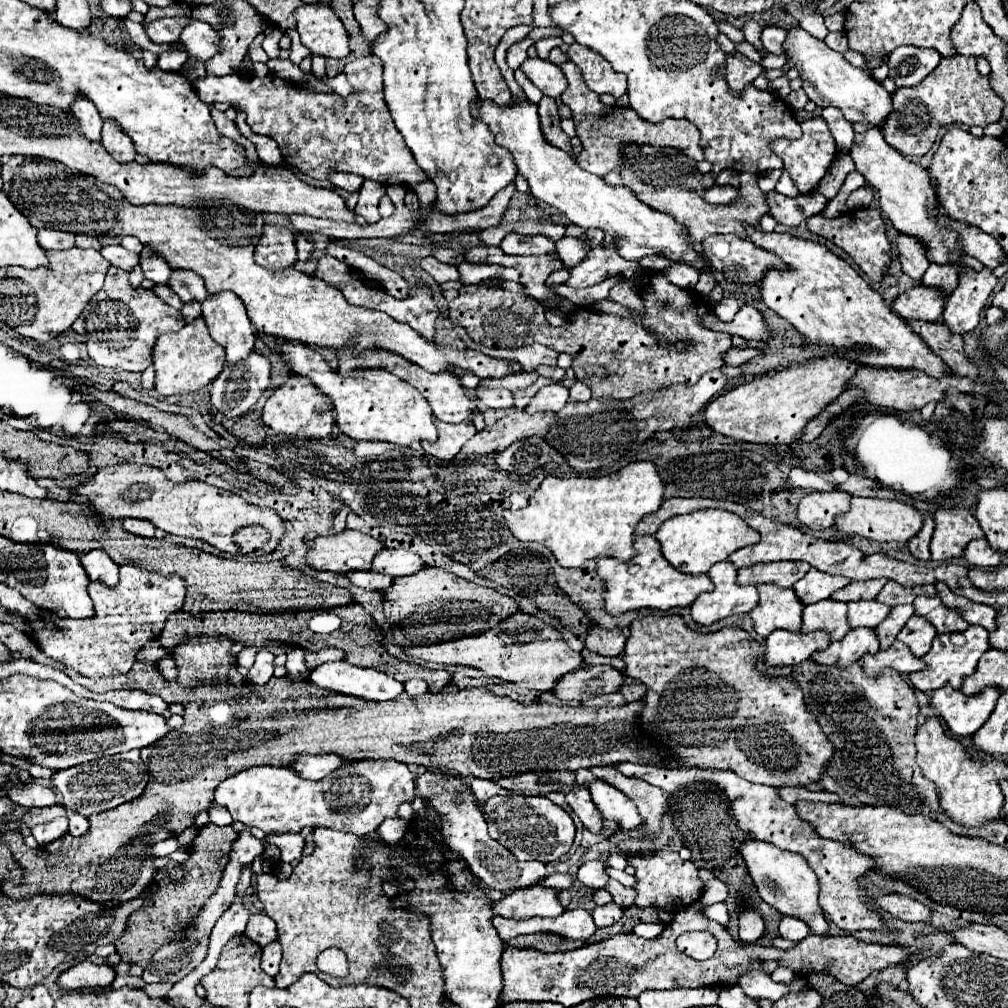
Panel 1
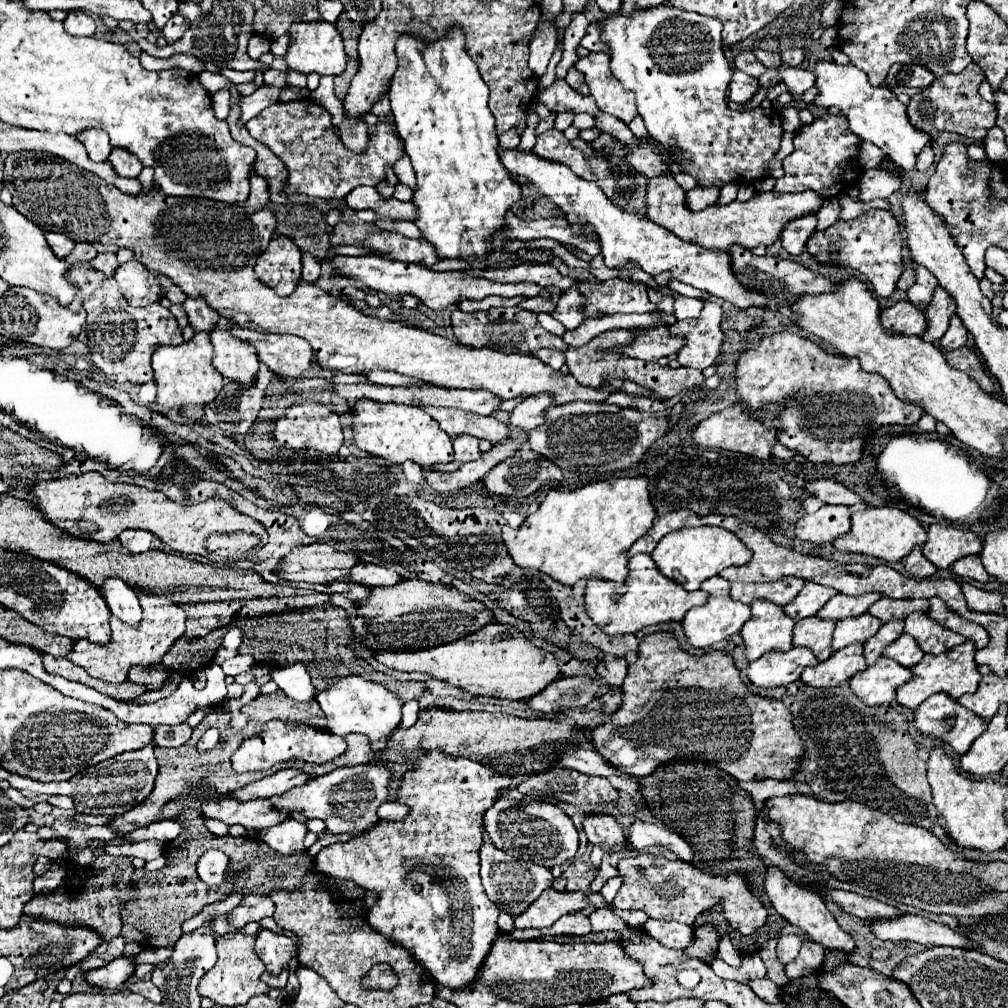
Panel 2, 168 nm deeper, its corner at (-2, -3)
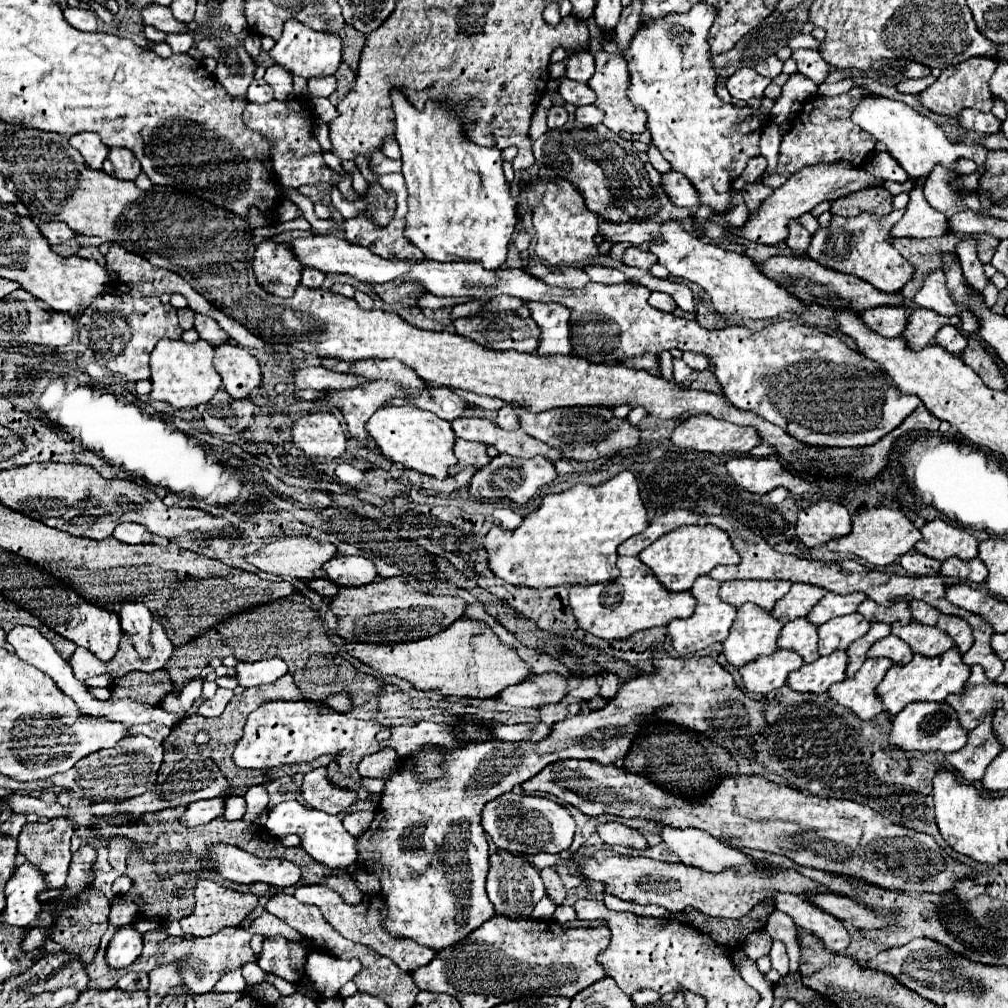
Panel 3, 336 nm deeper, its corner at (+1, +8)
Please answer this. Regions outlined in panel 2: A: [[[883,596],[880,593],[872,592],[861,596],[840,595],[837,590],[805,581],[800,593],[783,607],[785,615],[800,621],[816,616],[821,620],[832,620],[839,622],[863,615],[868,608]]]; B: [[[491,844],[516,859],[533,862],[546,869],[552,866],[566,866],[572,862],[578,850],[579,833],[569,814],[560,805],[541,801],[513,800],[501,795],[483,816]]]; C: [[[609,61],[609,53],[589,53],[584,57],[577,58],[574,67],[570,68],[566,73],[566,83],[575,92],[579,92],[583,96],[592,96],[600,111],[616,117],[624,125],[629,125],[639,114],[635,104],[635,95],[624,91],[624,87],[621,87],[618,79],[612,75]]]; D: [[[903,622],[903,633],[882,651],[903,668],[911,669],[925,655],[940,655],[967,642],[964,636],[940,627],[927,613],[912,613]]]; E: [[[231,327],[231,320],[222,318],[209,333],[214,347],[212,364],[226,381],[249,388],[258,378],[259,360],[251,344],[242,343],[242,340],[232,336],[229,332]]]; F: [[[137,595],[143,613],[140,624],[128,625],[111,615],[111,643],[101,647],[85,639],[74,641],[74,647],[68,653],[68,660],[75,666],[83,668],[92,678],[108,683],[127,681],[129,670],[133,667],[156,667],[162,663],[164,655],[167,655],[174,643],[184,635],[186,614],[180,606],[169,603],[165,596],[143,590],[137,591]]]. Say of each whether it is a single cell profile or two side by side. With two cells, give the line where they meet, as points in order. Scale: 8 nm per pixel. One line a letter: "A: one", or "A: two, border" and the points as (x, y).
A: two, border (836, 592), (818, 610), (816, 615)
B: one
C: two, border (574, 67), (583, 75), (589, 94)
D: two, border (903, 633), (908, 634), (915, 641), (916, 646), (924, 655)
E: one
F: one

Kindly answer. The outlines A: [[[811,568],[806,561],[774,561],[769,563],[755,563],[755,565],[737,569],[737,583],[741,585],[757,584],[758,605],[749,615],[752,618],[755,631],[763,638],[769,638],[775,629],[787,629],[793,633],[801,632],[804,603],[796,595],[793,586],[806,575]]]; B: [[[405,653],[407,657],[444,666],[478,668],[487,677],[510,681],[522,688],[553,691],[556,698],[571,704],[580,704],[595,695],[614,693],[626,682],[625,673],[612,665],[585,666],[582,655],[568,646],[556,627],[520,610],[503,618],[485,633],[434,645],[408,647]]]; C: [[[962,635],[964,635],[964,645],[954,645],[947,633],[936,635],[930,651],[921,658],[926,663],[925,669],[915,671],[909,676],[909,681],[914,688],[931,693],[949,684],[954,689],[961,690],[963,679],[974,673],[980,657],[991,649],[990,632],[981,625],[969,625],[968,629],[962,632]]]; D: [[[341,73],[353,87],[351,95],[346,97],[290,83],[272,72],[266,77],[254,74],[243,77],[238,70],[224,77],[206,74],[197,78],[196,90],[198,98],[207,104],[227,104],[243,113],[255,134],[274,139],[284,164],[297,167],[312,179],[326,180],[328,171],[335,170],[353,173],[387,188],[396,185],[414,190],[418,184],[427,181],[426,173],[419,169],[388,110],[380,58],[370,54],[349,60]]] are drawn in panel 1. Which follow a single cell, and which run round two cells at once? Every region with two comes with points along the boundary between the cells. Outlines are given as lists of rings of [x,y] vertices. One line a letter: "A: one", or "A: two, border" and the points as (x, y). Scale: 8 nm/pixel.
A: two, border (757, 584), (760, 582), (773, 582), (781, 587), (792, 588)
B: two, border (583, 665), (567, 672), (553, 687), (553, 690)
C: one
D: one

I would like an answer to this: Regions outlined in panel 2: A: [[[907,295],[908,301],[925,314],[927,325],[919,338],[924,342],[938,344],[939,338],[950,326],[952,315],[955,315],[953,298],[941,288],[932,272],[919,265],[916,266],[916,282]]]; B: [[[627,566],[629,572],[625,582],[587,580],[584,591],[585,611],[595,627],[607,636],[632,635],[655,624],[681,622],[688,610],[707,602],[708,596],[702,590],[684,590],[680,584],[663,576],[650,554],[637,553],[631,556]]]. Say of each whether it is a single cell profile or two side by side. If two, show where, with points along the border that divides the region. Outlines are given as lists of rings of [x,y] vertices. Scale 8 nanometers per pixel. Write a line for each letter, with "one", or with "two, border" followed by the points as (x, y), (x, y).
A: two, border (939, 285), (934, 290), (930, 303), (924, 311)
B: one

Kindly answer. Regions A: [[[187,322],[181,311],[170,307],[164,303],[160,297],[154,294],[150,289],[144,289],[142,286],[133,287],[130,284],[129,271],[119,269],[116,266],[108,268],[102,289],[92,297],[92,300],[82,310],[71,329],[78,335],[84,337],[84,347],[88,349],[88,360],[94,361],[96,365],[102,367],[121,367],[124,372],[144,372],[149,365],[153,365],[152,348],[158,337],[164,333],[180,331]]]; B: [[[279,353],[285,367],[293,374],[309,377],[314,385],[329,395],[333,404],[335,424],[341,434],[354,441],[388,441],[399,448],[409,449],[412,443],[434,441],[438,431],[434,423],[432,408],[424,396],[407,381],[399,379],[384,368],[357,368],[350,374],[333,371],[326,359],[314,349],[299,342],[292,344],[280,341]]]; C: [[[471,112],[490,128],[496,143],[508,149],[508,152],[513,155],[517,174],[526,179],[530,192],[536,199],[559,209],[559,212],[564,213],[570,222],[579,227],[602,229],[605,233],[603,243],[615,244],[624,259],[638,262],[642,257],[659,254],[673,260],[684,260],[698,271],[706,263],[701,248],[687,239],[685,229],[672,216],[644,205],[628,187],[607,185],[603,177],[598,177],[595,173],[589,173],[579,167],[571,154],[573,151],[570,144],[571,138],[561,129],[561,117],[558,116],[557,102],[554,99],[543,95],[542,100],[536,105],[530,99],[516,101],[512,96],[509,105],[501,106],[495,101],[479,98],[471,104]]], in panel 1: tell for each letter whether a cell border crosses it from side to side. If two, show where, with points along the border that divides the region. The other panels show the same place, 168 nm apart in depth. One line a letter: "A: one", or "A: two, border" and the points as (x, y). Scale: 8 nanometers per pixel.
A: one
B: one
C: two, border (537, 104), (539, 125), (544, 136), (552, 144), (570, 154)

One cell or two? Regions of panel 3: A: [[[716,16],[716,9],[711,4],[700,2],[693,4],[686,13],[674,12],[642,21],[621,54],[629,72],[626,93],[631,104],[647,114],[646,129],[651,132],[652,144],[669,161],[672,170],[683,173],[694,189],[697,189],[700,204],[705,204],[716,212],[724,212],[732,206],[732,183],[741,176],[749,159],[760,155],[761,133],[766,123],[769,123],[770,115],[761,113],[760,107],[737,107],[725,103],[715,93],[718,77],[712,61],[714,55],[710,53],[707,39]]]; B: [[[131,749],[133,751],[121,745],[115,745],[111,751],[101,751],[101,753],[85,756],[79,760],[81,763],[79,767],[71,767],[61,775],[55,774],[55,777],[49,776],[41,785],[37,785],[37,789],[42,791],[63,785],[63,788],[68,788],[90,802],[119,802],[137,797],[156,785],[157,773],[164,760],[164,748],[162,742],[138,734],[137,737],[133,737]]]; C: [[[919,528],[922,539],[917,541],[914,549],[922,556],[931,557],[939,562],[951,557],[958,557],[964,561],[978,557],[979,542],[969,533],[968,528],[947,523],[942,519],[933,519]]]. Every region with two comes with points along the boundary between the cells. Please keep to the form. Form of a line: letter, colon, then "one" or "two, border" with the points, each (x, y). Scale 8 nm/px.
A: one
B: one
C: one

